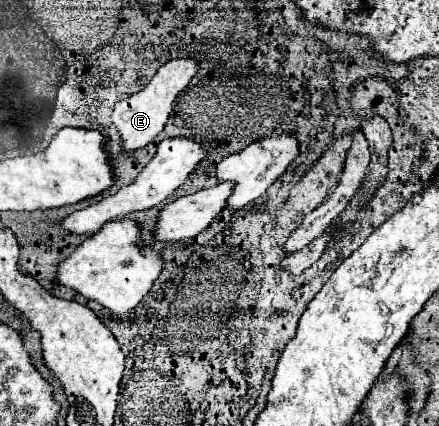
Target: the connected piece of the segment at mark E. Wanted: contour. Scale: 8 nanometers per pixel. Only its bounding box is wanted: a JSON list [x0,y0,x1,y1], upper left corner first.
[111,57,199,151]

